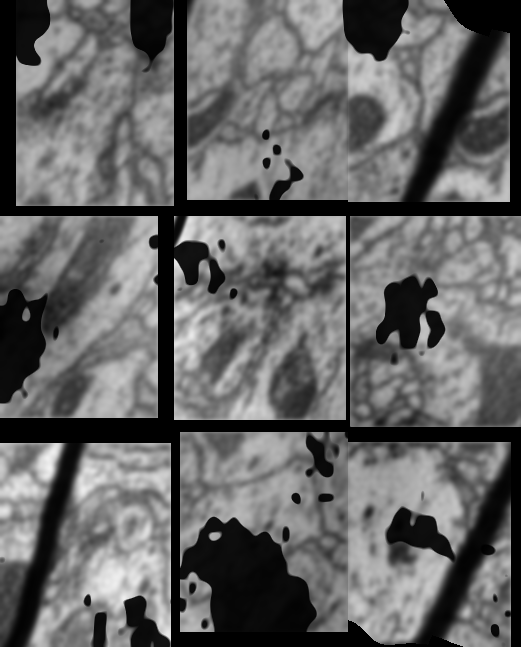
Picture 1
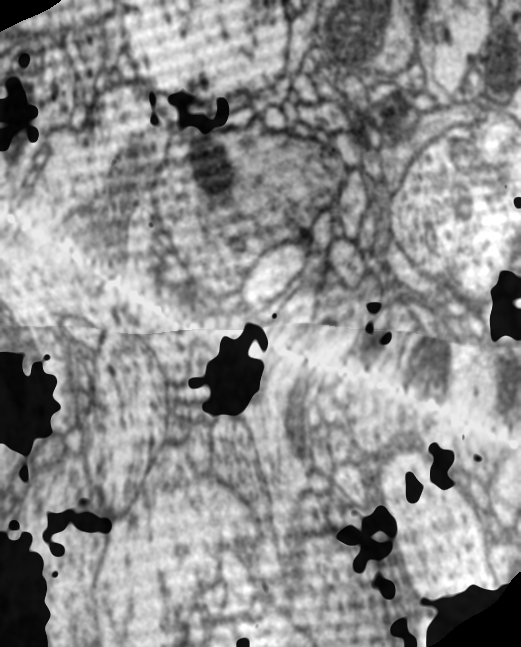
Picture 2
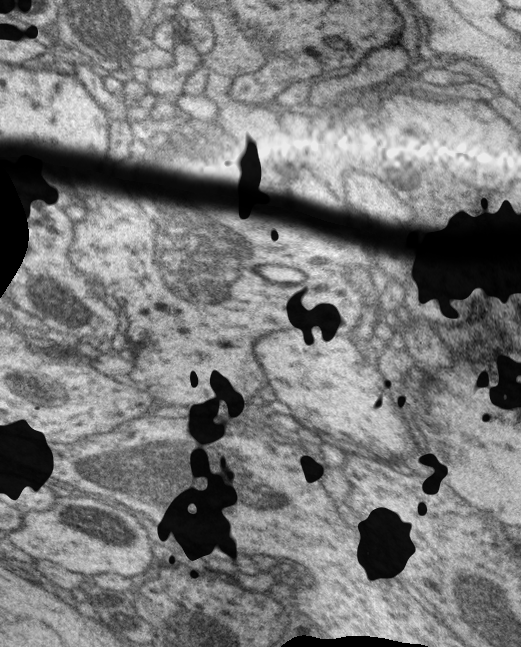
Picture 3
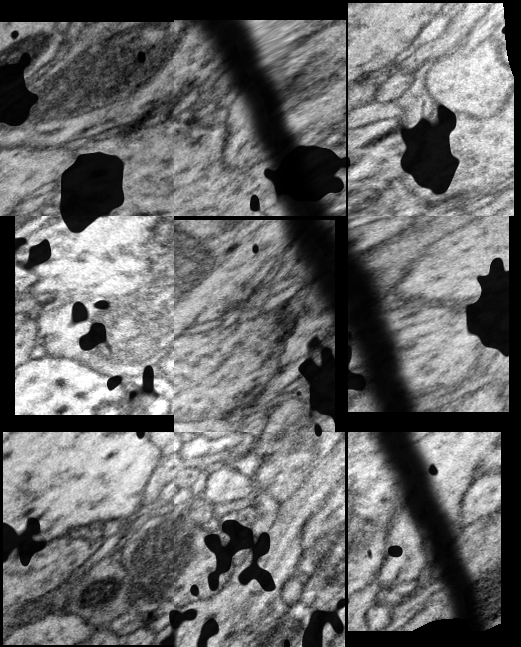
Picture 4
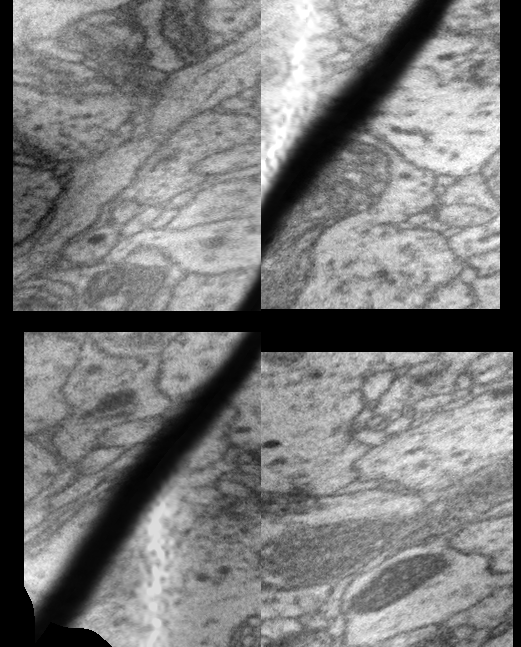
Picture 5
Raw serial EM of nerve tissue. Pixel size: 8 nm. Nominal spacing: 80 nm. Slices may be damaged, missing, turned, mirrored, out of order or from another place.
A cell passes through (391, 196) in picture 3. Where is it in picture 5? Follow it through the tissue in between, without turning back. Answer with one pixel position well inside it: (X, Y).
(235, 160)

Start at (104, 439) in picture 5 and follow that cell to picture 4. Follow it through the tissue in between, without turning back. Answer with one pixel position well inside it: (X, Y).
(359, 115)

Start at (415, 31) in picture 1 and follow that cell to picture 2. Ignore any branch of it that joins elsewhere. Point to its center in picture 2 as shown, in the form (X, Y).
(515, 480)

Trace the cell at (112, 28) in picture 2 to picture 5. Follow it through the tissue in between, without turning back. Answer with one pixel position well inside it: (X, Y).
(471, 190)

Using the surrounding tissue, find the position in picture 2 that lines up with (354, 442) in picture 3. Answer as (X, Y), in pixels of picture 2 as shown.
(101, 452)

